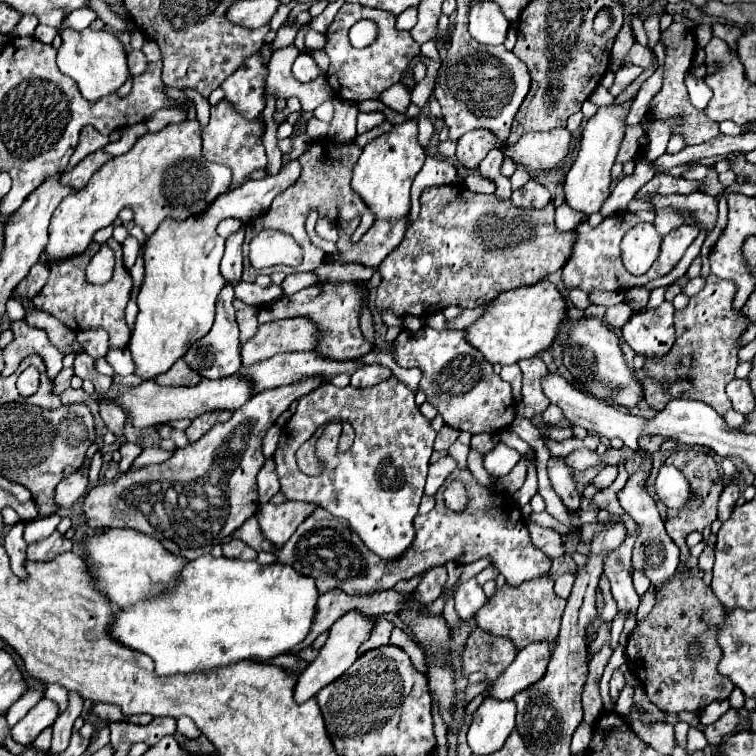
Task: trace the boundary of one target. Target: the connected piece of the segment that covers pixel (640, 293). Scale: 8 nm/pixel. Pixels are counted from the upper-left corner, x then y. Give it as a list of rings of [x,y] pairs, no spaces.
[[[635,288],[635,290],[629,290],[625,292],[625,298],[631,300],[633,304],[633,310],[637,310],[639,306],[645,306],[647,300],[649,300],[649,290],[641,290],[641,288]]]

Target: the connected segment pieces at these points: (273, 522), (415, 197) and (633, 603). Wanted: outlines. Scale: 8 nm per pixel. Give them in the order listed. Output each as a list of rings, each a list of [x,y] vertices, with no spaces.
[[[287,500],[285,504],[265,504],[257,510],[257,520],[263,536],[281,548],[301,522],[305,522],[319,506],[309,502]]]
[[[427,156],[423,168],[417,172],[413,186],[411,186],[411,212],[407,218],[407,226],[411,226],[419,216],[419,198],[425,188],[431,186],[455,186],[457,184],[457,170],[449,160],[439,160]]]
[[[639,528],[633,534],[627,534],[623,544],[607,554],[605,568],[603,568],[605,576],[611,582],[611,594],[617,602],[617,610],[623,612],[627,618],[635,616],[639,602],[641,602],[641,598],[633,590],[633,582],[631,582],[631,574],[633,574],[631,550],[633,550],[637,536],[639,536]]]

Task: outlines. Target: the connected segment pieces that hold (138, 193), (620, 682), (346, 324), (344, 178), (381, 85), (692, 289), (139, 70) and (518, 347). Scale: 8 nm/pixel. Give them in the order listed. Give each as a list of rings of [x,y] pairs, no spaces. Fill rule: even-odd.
[[[183,120],[179,124],[167,124],[159,132],[147,132],[137,138],[127,154],[105,162],[85,188],[63,200],[49,226],[45,260],[53,264],[61,258],[81,254],[99,228],[113,224],[121,207],[131,208],[137,226],[145,236],[151,236],[163,218],[175,216],[183,220],[205,208],[207,200],[215,200],[221,192],[227,192],[229,180],[229,168],[209,164],[201,156],[201,124],[197,120]]]
[[[615,670],[613,676],[611,676],[611,682],[609,682],[609,688],[611,688],[611,698],[617,700],[621,688],[625,686],[625,676],[621,674],[621,670]]]
[[[352,282],[315,284],[301,292],[283,296],[273,304],[265,304],[259,310],[259,324],[281,320],[281,318],[295,318],[295,316],[313,318],[317,328],[323,332],[317,352],[321,352],[323,356],[333,356],[333,360],[359,358],[371,350],[369,342],[365,342],[359,328],[359,308],[361,308],[361,292],[353,286]]]
[[[355,138],[347,140],[347,142],[331,142],[331,152],[325,148],[325,142],[313,142],[297,158],[297,162],[301,164],[301,178],[299,178],[299,182],[295,186],[291,186],[291,188],[287,188],[287,190],[277,194],[265,214],[257,216],[257,220],[247,222],[243,250],[249,252],[247,246],[251,244],[251,240],[261,230],[267,230],[267,228],[279,230],[279,232],[285,232],[285,234],[293,236],[295,242],[303,248],[303,262],[299,266],[299,272],[313,272],[317,266],[321,266],[323,250],[317,248],[309,240],[309,234],[305,230],[305,222],[307,222],[307,216],[309,216],[311,210],[317,210],[319,218],[327,218],[331,222],[349,222],[351,218],[359,218],[361,220],[359,228],[353,232],[353,242],[357,242],[373,226],[373,216],[369,216],[369,212],[365,212],[365,204],[361,204],[361,200],[357,200],[357,194],[349,188],[351,168],[357,162],[357,156],[361,156],[361,148],[355,144]]]
[[[343,4],[339,8],[333,24],[327,28],[325,52],[331,58],[331,64],[327,70],[327,80],[329,80],[331,88],[335,90],[335,96],[339,96],[343,100],[363,102],[363,100],[379,100],[383,90],[387,90],[389,86],[399,82],[399,72],[403,72],[403,68],[419,52],[419,44],[413,40],[413,36],[409,32],[395,30],[395,16],[391,12],[367,8],[361,4]],[[363,18],[369,18],[379,26],[379,36],[371,46],[357,50],[349,44],[347,32],[355,22],[359,22]]]
[[[697,276],[697,278],[689,280],[689,284],[683,288],[683,292],[685,292],[687,296],[695,296],[697,292],[701,292],[701,290],[705,288],[705,284],[707,284],[707,278],[703,278],[703,276]]]
[[[139,50],[139,52],[131,52],[129,54],[129,66],[131,66],[131,76],[137,76],[137,74],[143,74],[147,70],[147,58],[145,54]]]
[[[541,280],[537,284],[499,294],[491,302],[489,310],[467,328],[467,340],[473,346],[477,346],[477,350],[483,352],[491,364],[499,362],[505,366],[519,362],[523,358],[537,356],[539,352],[547,350],[557,340],[559,328],[565,318],[567,318],[565,298],[549,280]]]

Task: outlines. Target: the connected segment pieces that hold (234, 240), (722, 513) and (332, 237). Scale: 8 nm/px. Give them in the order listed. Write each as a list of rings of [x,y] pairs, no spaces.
[[[241,228],[241,232],[235,232],[233,236],[227,238],[225,256],[223,256],[223,260],[221,260],[221,274],[223,274],[231,284],[235,284],[235,282],[241,280],[241,272],[243,272],[241,246],[243,246],[243,228]]]
[[[727,484],[725,490],[723,490],[723,494],[721,494],[721,498],[719,498],[719,512],[717,512],[717,520],[719,520],[721,524],[731,516],[737,498],[739,498],[739,488],[737,488],[737,484]]]
[[[319,220],[317,222],[317,234],[323,238],[323,240],[329,240],[329,242],[337,242],[337,228],[331,224],[331,222],[327,222],[327,220]]]

